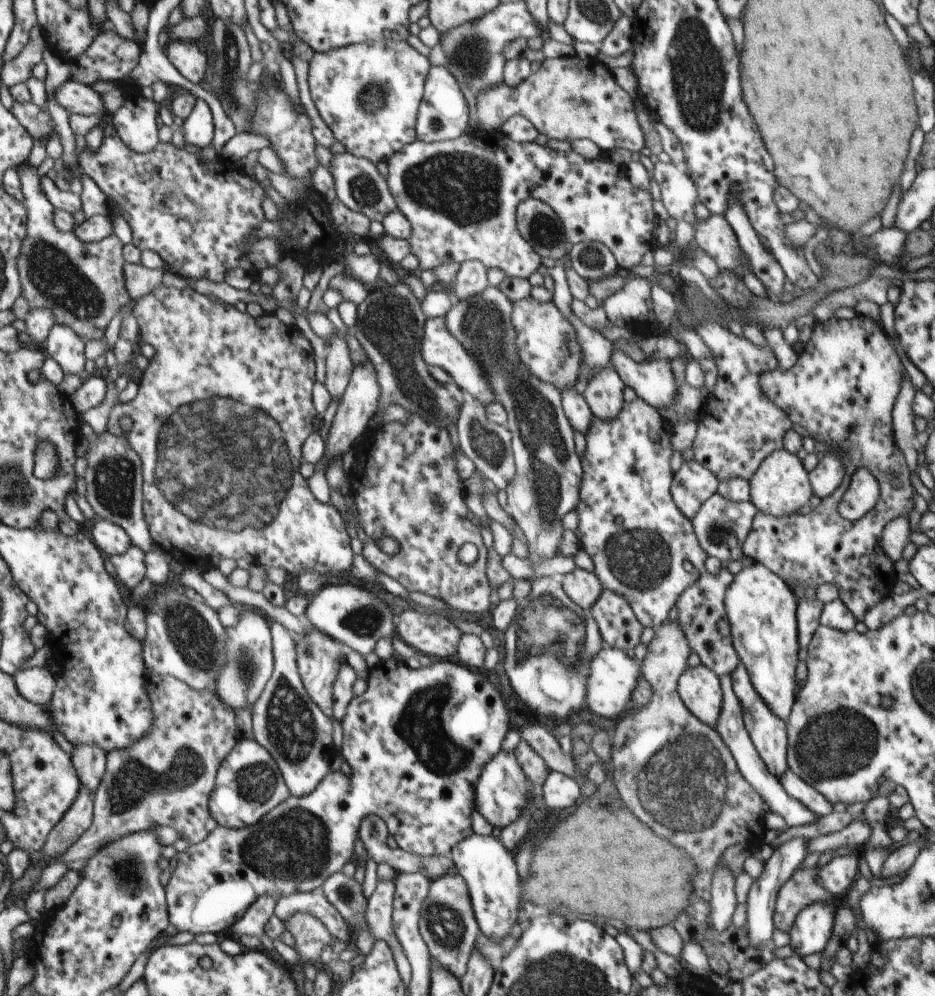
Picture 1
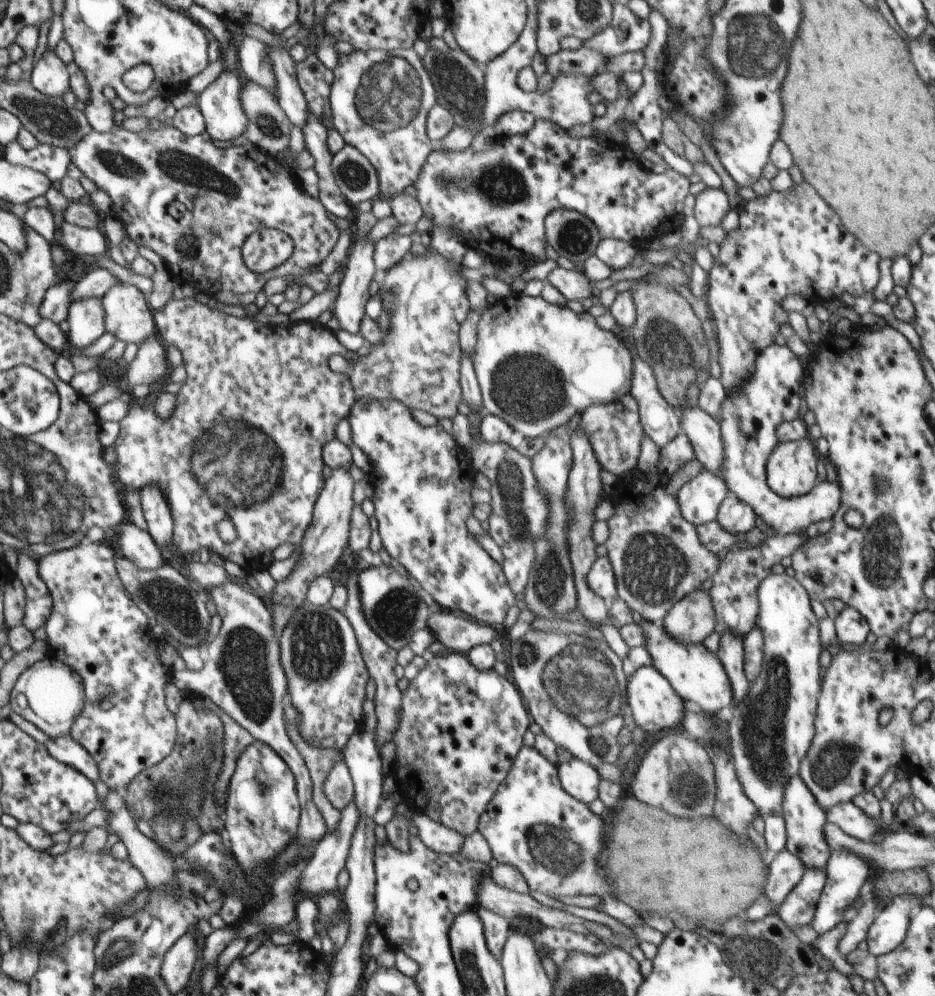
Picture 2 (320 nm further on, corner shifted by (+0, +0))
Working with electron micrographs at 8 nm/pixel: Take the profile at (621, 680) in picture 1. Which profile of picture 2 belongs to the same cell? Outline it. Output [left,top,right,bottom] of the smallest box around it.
[625,665,684,733]

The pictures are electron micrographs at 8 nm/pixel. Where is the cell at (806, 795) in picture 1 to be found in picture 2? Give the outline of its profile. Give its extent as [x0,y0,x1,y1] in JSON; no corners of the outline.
[825,802,882,841]

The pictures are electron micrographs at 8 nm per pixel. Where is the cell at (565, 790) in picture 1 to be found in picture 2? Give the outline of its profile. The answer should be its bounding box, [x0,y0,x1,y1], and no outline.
[557,758,601,804]

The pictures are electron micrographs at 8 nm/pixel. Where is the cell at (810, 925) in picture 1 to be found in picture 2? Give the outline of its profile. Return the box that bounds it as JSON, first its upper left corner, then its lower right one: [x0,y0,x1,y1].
[810,850,870,935]

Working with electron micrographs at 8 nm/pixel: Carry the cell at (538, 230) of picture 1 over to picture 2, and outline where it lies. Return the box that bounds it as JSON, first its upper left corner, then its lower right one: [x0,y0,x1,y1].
[544,209,601,266]

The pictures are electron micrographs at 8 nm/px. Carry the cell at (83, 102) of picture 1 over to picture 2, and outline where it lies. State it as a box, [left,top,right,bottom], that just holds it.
[30,50,70,98]

